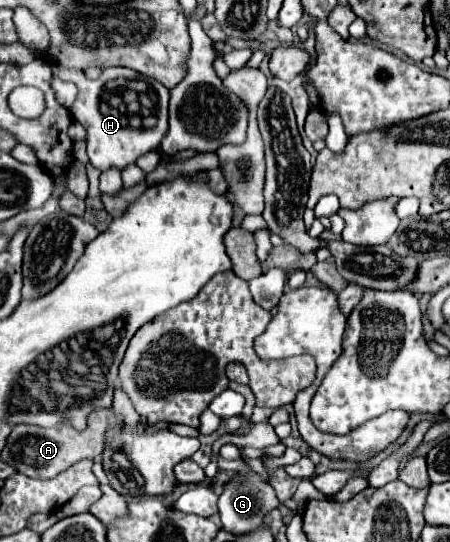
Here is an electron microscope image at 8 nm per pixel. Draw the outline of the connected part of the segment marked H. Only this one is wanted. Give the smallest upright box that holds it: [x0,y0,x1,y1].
[50,64,169,171]

